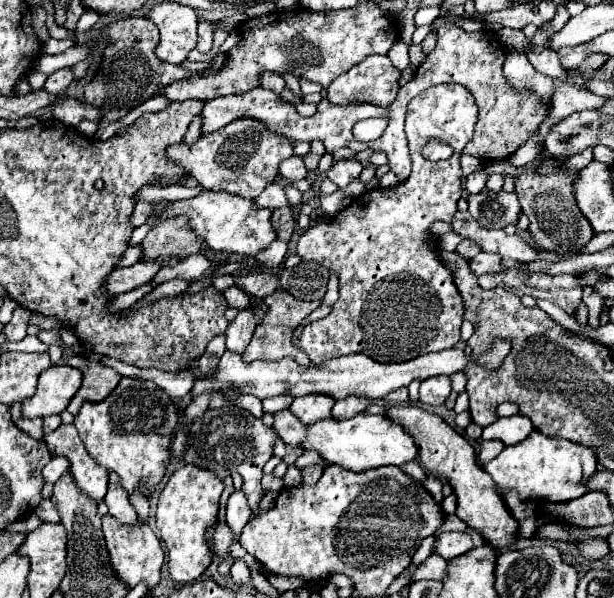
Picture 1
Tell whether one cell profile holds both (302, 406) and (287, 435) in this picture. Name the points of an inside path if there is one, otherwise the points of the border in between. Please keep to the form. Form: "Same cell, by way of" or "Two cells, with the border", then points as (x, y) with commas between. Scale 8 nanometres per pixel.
Two cells, with the border (290, 408), (290, 411), (293, 411), (294, 415), (296, 415), (296, 417), (298, 417), (298, 419), (300, 419), (302, 423), (306, 424)

